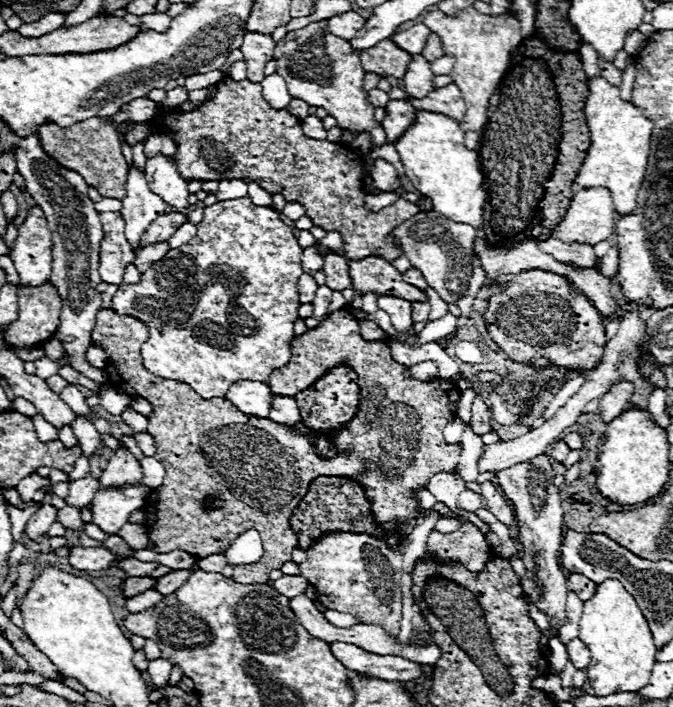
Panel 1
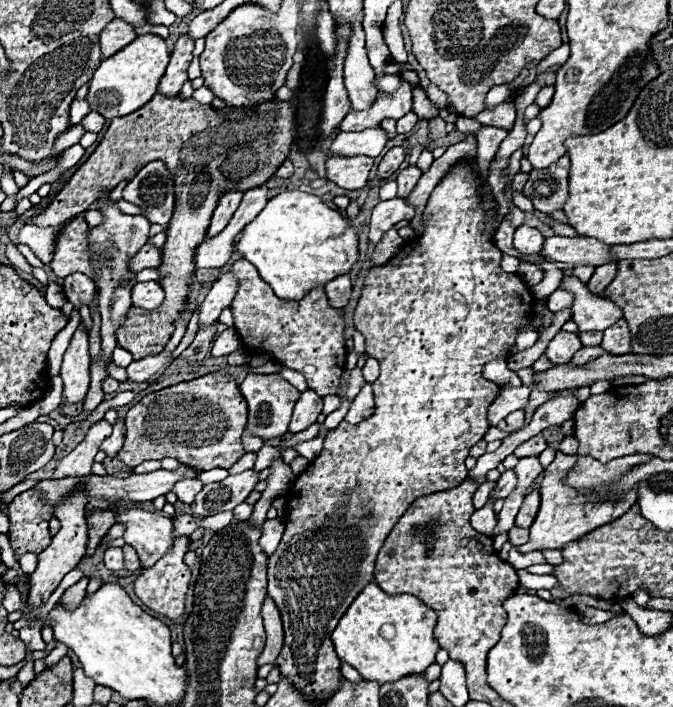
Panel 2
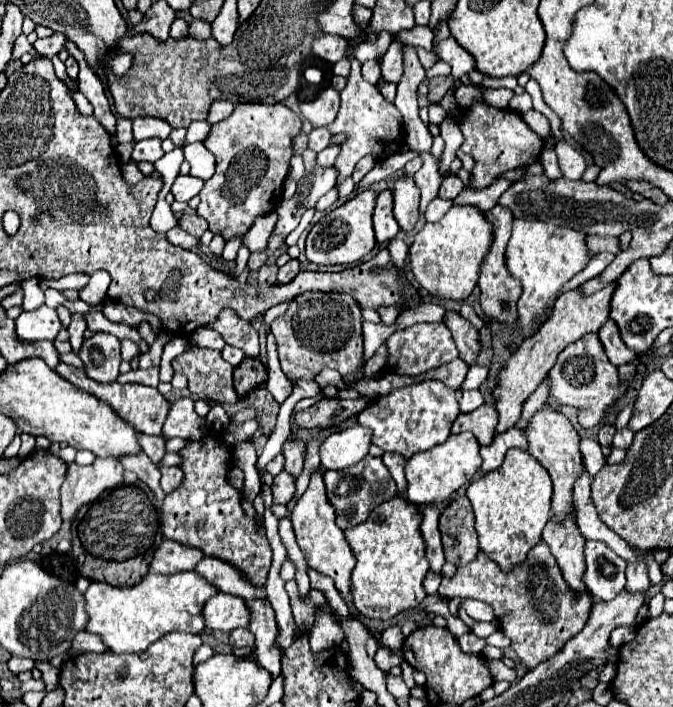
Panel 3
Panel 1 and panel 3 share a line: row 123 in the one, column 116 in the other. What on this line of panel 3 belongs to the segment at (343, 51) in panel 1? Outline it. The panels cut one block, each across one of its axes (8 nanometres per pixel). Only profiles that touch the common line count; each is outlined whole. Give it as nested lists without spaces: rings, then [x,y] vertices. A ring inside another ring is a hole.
[[[108,332],[86,338],[78,356],[86,364],[86,374],[96,382],[114,382],[122,362],[120,340]]]

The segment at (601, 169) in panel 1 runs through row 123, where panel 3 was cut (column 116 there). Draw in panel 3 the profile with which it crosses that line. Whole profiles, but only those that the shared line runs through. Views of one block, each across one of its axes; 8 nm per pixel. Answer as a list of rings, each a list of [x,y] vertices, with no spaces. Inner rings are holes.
[[[196,570],[170,576],[148,572],[142,578],[142,582],[132,588],[118,588],[106,582],[92,582],[84,594],[86,612],[90,616],[86,630],[100,634],[106,648],[110,648],[116,654],[142,652],[168,632],[182,630],[200,634],[206,628],[202,606],[208,598],[212,598],[218,592],[220,590],[214,584],[210,584],[204,576],[196,574]]]

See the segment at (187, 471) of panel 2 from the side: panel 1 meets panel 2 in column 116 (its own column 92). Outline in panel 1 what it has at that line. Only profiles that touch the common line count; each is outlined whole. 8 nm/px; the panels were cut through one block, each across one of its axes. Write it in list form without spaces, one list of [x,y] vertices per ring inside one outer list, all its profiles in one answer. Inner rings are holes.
[[[80,478],[80,480],[72,480],[70,482],[70,490],[68,496],[64,498],[68,506],[74,508],[84,508],[92,502],[92,498],[96,496],[96,492],[100,490],[100,482],[96,478]]]

